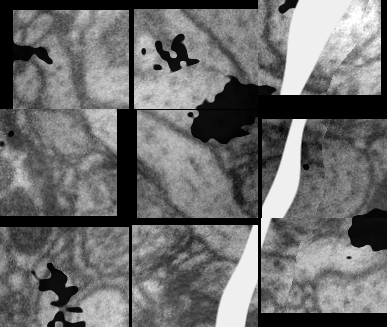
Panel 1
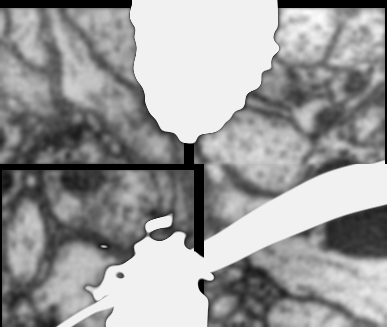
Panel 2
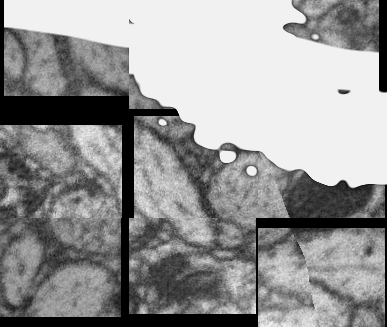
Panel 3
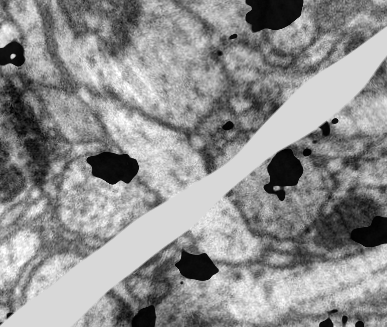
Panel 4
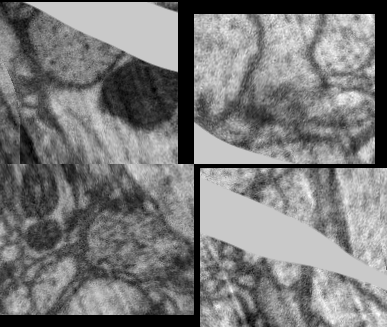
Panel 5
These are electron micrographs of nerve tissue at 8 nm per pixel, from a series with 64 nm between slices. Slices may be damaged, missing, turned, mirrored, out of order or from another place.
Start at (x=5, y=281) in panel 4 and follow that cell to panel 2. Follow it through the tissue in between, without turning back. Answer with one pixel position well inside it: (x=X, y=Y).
(x=30, y=235)

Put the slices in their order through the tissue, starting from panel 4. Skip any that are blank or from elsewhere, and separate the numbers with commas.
4, 1, 3, 5, 2

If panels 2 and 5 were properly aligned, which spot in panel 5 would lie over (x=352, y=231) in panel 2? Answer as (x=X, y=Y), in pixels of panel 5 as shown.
(x=126, y=91)

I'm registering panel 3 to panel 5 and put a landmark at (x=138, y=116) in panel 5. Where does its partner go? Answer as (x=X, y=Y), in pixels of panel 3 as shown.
(x=336, y=212)

